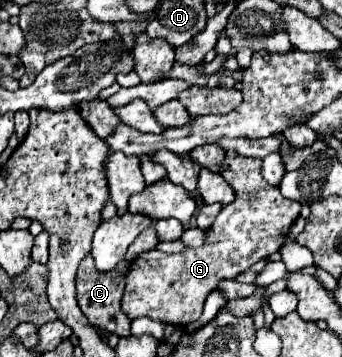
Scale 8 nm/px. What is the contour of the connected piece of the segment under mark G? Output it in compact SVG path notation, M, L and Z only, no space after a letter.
M225 157L221 165L223 179L235 189L237 199L221 209L211 229L207 229L205 245L187 249L185 253L167 255L157 249L141 253L127 275L127 287L121 309L129 319L147 315L161 323L185 327L201 317L205 297L217 287L221 279L233 279L241 271L277 253L289 235L289 227L299 217L301 205L285 199L277 187L263 181L259 159L253 157Z

